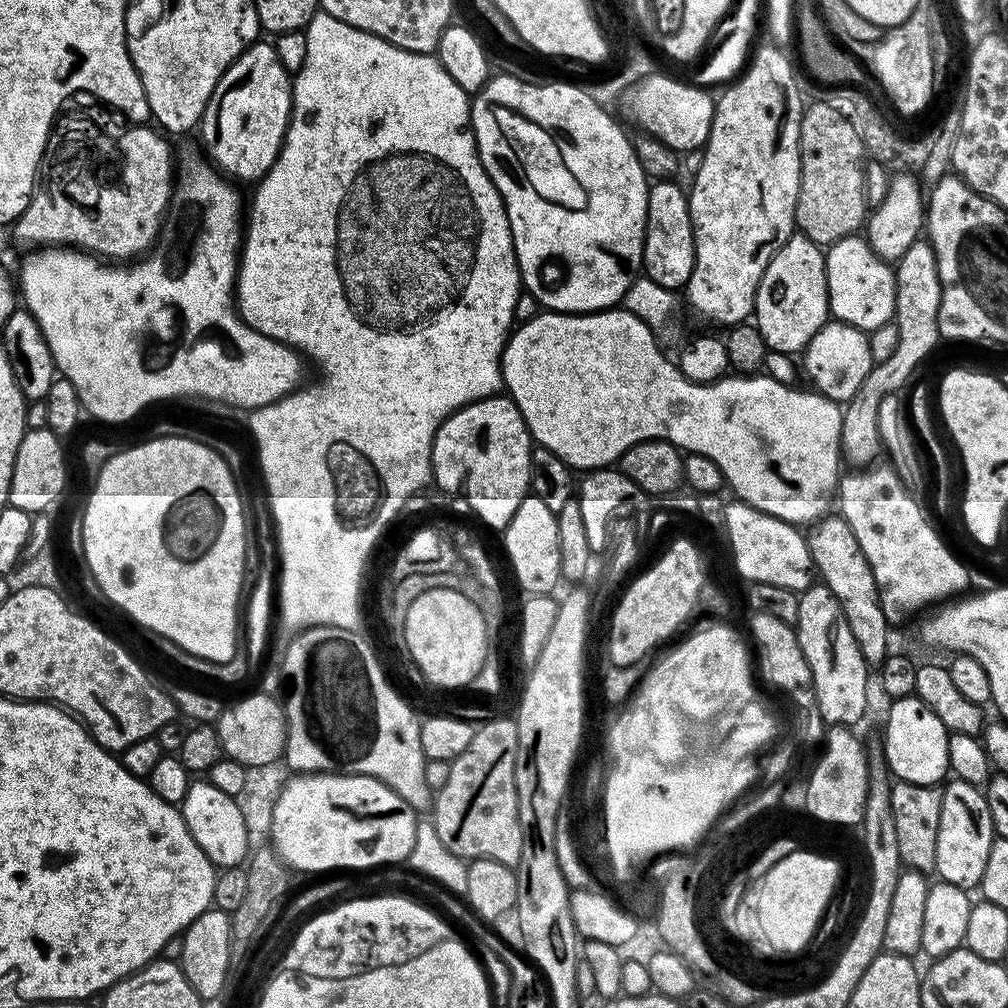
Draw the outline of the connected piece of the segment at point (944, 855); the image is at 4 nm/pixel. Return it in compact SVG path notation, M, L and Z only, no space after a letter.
M949 779L942 788L942 822L938 822L936 872L939 879L965 890L975 889L986 870L993 839L987 795L975 784Z

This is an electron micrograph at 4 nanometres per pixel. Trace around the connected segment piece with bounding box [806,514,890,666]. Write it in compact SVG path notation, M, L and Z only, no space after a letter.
M825 515L811 529L813 532L807 533L812 567L818 573L819 579L820 576L824 579L821 580L823 587L829 588L832 595L840 601L840 609L848 620L850 634L854 634L865 660L869 665L880 666L886 660L886 634L890 625L882 610L878 586L874 582L874 570L870 570L870 562L866 562L866 554L862 554L862 546L858 546L858 538L854 538L843 515L832 515Z

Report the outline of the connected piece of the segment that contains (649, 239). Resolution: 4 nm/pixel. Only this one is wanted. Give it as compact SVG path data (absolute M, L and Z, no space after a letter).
M664 180L648 189L648 226L644 230L643 275L650 277L658 286L669 290L683 289L688 283L694 262L696 247L692 237L692 214L688 205L688 192L678 185Z

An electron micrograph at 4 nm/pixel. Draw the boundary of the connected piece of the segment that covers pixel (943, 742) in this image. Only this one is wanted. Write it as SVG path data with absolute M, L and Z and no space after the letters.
M913 694L901 700L892 701L889 718L882 724L883 730L884 762L888 765L889 773L896 780L936 786L949 775L948 737L950 732L942 724L941 718L938 718L938 714L917 695Z

